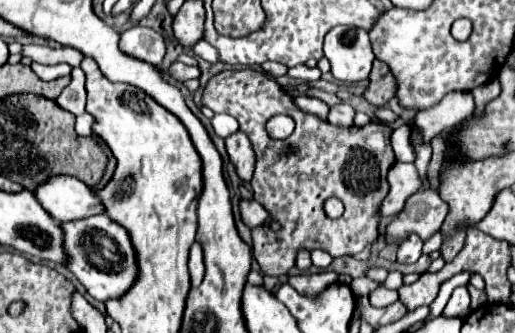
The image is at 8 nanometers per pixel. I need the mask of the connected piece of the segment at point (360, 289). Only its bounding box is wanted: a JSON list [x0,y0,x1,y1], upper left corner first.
[350,276,379,302]

